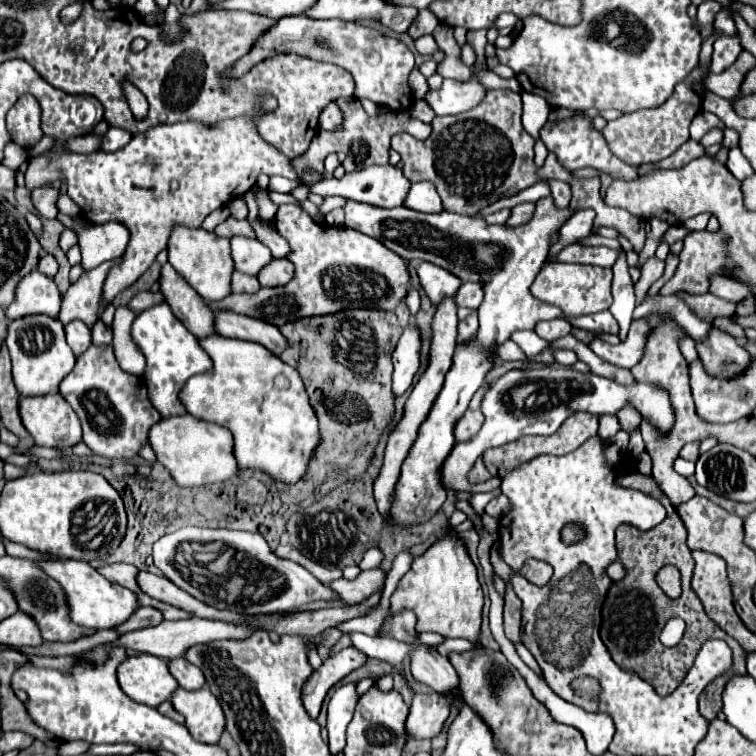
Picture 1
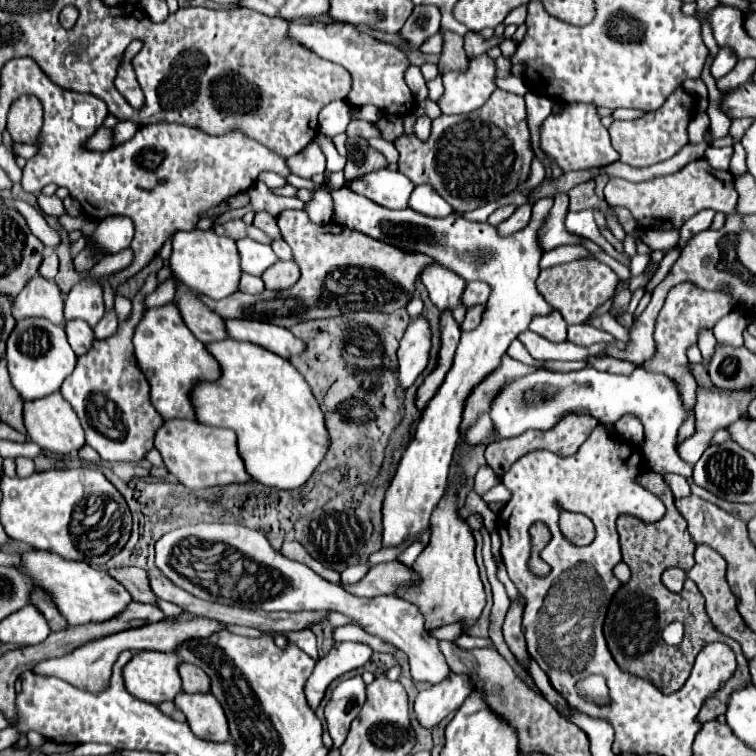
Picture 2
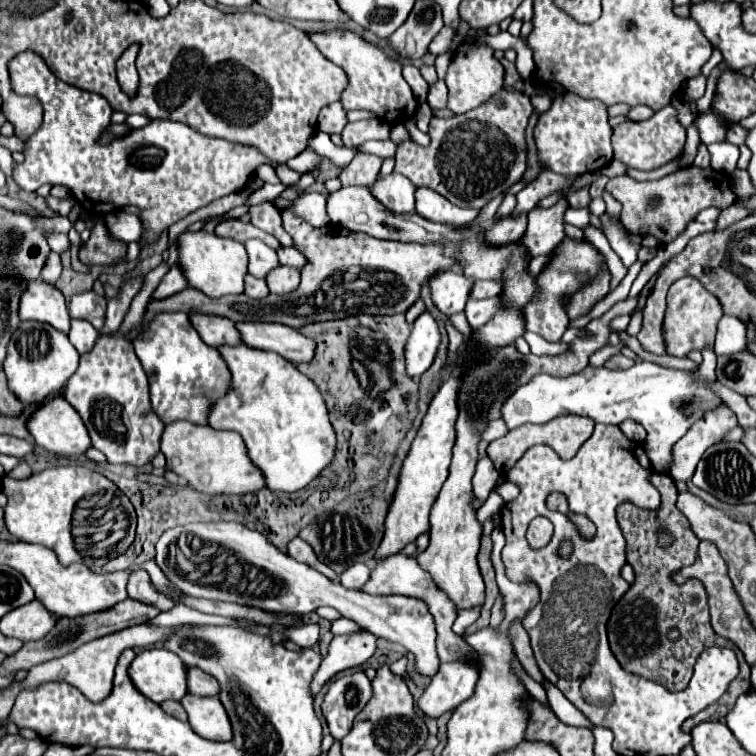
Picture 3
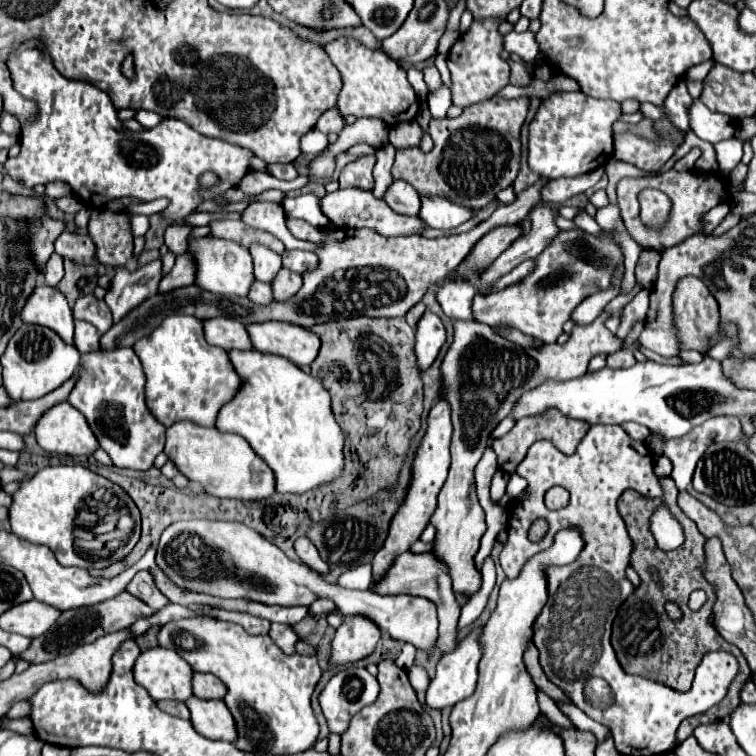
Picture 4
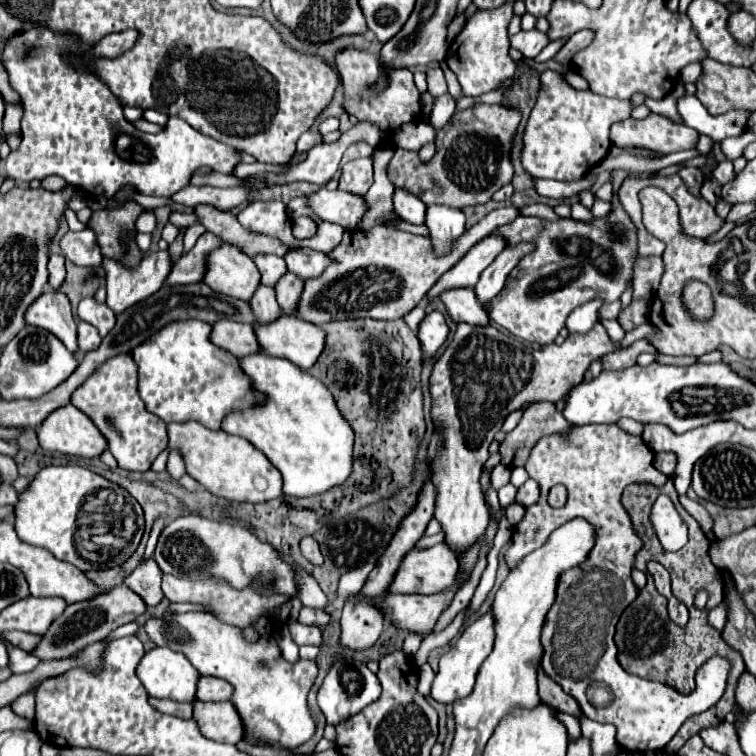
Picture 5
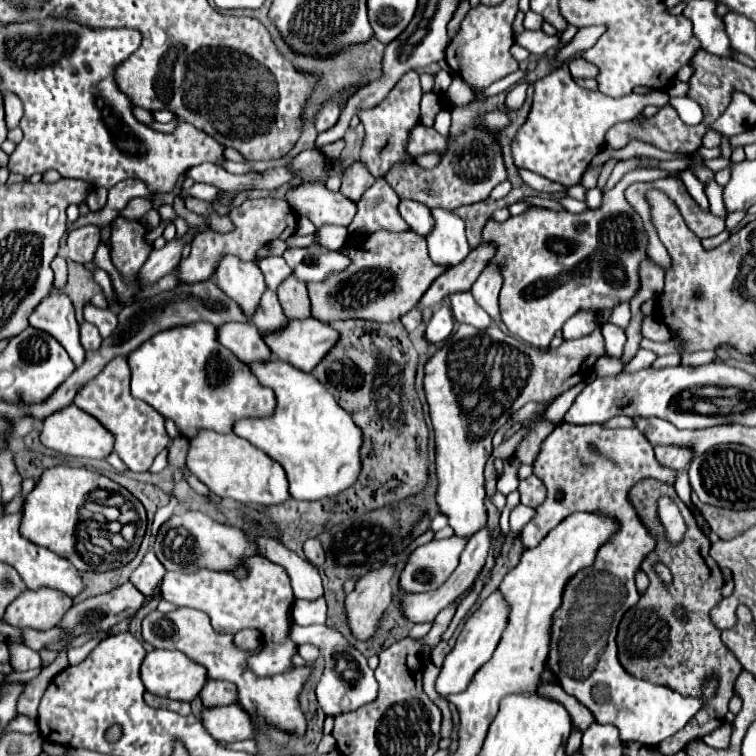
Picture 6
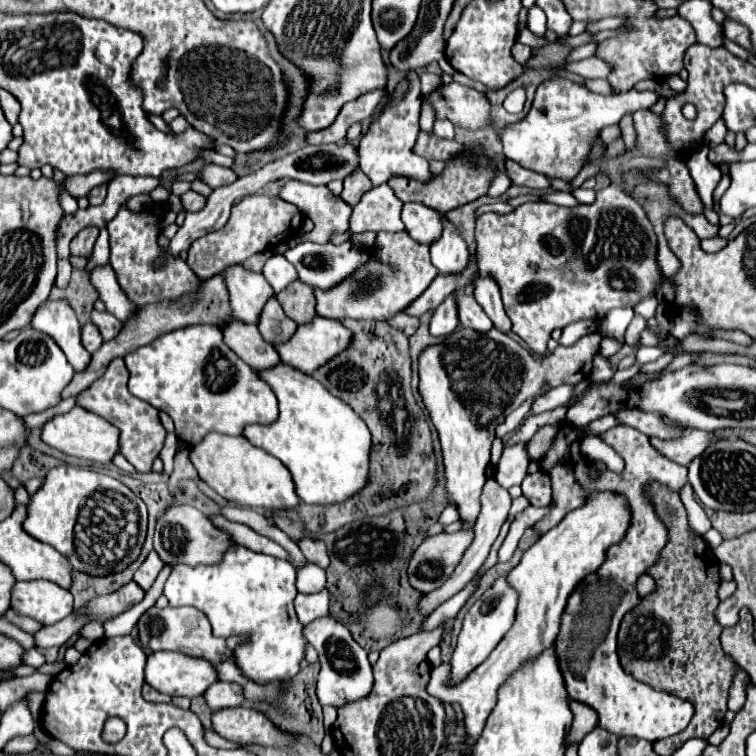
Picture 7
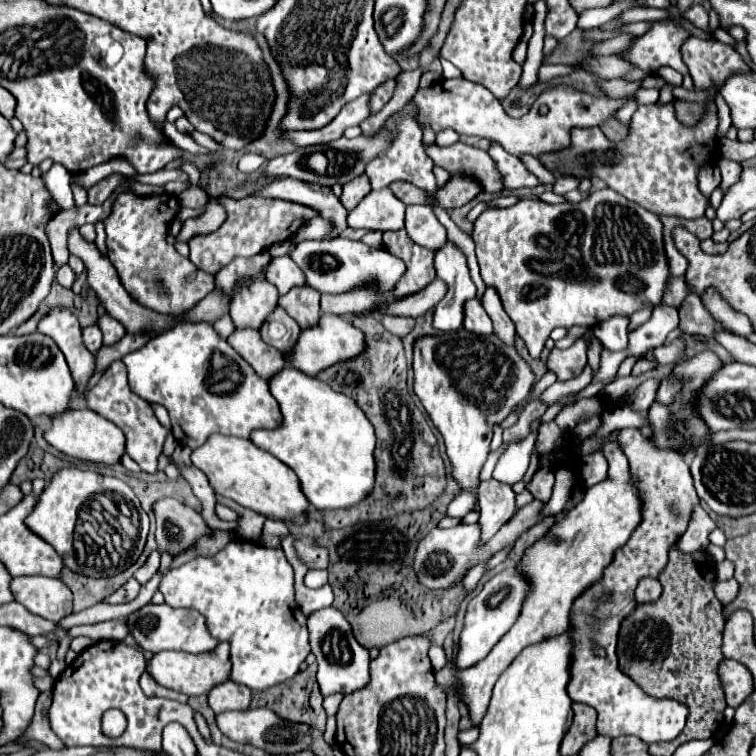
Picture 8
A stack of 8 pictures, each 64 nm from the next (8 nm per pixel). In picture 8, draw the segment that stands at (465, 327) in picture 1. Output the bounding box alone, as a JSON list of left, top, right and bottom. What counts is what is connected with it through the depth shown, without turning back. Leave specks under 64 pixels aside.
[472,188,670,358]

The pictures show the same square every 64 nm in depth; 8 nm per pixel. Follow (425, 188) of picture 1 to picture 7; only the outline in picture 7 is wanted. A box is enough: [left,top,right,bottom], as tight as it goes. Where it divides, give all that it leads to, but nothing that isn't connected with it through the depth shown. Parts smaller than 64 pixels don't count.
[430,214,468,274]

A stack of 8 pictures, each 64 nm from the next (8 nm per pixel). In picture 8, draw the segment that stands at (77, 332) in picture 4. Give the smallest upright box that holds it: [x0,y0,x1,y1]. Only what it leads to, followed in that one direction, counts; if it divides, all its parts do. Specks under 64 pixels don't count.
[84,324,102,354]

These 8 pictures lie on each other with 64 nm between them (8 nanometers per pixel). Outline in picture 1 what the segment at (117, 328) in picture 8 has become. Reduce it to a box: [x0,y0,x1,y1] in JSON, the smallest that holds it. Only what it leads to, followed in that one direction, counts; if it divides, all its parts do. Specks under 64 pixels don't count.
[58,258,120,326]

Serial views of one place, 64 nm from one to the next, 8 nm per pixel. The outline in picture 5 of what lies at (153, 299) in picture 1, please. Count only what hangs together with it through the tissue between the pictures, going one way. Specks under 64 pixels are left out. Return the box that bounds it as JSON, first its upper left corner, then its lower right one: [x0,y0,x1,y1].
[166,232,224,286]

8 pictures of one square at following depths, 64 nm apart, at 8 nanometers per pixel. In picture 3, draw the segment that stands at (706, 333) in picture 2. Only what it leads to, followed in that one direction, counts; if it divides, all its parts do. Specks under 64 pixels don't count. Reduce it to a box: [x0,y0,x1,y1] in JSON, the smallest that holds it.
[500,348,720,472]

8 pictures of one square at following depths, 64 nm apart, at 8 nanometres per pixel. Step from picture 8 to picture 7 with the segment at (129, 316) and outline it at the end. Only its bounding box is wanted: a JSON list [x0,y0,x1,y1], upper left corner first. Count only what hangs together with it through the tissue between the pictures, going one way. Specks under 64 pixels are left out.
[90,266,136,322]

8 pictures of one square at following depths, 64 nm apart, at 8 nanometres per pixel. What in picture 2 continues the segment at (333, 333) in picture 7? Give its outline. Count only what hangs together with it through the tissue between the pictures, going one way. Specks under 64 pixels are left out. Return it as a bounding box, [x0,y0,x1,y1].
[224,320,304,358]

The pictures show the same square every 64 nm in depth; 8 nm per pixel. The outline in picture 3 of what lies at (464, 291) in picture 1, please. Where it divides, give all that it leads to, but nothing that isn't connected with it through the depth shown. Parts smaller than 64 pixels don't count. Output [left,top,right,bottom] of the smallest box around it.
[470,280,500,300]

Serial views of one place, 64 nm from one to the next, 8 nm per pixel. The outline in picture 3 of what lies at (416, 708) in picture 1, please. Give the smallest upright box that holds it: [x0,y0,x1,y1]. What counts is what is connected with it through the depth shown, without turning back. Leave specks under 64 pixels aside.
[416,664,478,718]

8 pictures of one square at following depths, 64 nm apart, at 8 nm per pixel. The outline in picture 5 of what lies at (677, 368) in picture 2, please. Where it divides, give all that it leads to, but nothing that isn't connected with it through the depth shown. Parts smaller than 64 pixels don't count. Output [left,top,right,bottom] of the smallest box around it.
[682,280,714,322]

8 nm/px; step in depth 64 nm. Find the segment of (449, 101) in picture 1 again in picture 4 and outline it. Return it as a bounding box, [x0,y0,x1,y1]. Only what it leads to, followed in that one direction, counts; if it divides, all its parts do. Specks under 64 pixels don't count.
[448,20,510,108]

